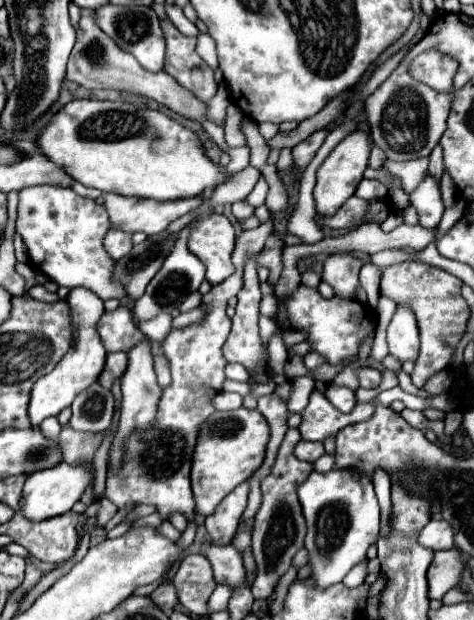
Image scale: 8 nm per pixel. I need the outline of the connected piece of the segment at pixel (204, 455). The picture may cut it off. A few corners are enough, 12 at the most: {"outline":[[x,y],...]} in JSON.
{"outline":[[216,411],[198,431],[198,515],[244,483],[270,439],[260,411]]}

